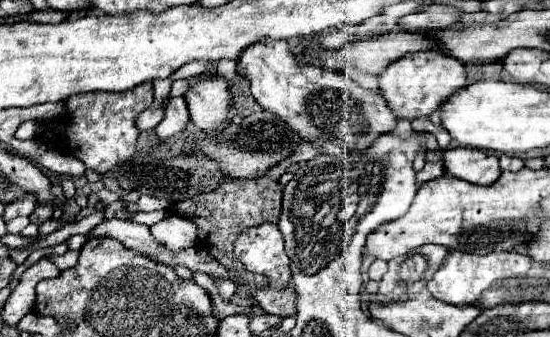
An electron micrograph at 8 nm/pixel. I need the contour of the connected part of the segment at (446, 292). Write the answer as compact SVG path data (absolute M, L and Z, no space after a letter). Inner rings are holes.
M452 250L442 260L440 268L434 272L432 280L426 284L428 292L436 296L438 300L444 300L448 304L476 304L484 290L492 288L496 280L502 278L514 278L514 276L526 276L532 266L532 258L518 252L492 252L492 254L468 254Z

